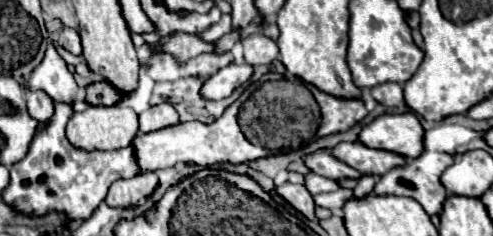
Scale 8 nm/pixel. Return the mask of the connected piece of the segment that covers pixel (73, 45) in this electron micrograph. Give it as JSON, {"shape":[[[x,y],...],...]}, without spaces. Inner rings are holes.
{"shape":[[[65,27],[59,33],[59,45],[63,45],[73,55],[81,55],[81,37],[79,37],[79,31]]]}

